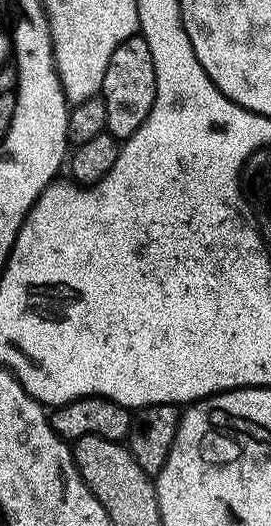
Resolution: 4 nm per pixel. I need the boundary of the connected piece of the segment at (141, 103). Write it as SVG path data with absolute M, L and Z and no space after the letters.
M134 36L123 40L115 52L111 52L111 60L107 60L107 72L103 72L103 84L99 97L107 108L106 131L118 140L131 137L147 120L147 112L151 112L151 104L155 104L155 64L151 64L151 48L147 48L147 40Z

